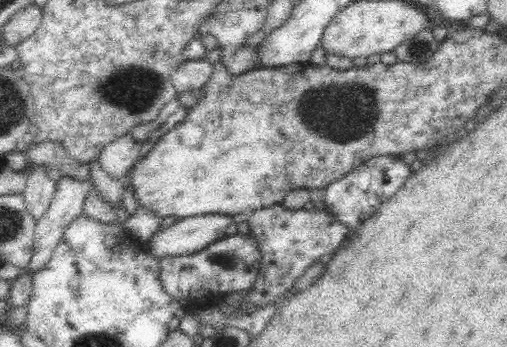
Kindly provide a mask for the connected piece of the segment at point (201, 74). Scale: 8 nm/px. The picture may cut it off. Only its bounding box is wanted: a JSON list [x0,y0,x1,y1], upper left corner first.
[171,59,212,92]

